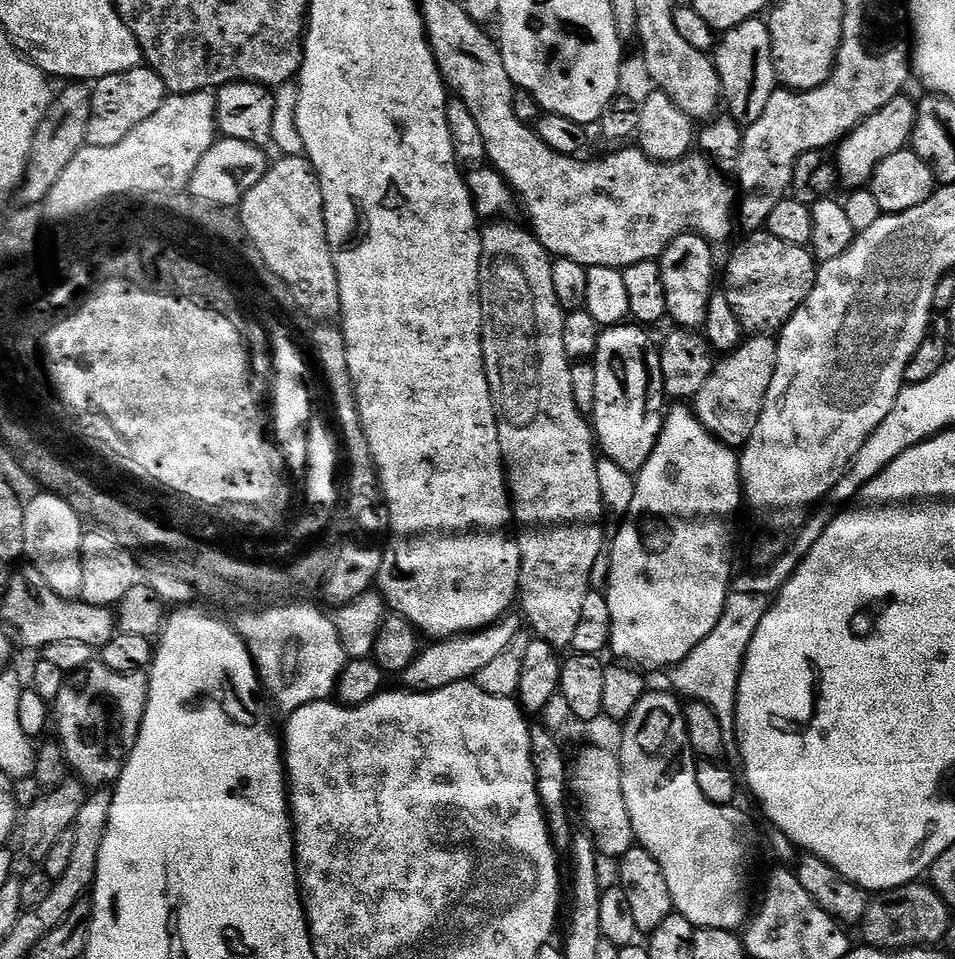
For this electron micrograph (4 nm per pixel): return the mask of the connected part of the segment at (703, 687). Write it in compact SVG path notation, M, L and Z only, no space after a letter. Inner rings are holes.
M729 591L722 618L718 618L718 626L714 626L712 633L702 638L698 646L694 646L694 650L685 660L678 662L666 672L669 682L673 684L671 687L681 697L704 703L717 715L718 723L722 726L722 734L728 738L736 735L736 699L744 659L754 638L754 630L758 630L762 618L766 618L769 603L769 597L762 594Z

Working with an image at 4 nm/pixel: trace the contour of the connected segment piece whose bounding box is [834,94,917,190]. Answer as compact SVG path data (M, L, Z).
M908 94L895 96L882 110L870 114L840 141L834 152L836 175L839 183L848 190L863 189L871 181L874 170L882 162L882 158L890 158L890 154L898 154L909 147L910 137L916 121L917 101L911 100Z

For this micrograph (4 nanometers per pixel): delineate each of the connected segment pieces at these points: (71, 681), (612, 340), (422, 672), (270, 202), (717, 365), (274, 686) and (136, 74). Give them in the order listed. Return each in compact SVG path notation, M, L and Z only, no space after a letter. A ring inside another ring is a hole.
M91 662L65 679L62 690L54 702L54 732L56 728L54 736L64 751L67 767L85 785L112 786L120 779L120 772L136 745L147 701L148 677L142 672L118 674L118 670L110 670L110 666Z
M625 322L619 326L608 326L600 333L600 341L598 342L598 350L594 357L596 365L596 373L598 374L598 387L594 390L594 410L590 413L591 423L594 425L594 439L598 445L599 451L605 457L614 462L618 462L618 466L622 466L622 470L638 474L646 466L646 462L650 458L650 454L654 454L654 446L658 442L660 432L664 428L666 419L666 397L664 395L664 379L662 378L662 370L660 369L660 353L657 345L652 345L652 340L647 336L643 327L637 326L632 322Z
M505 614L490 627L481 628L478 632L445 636L429 643L432 645L429 648L427 645L414 658L414 662L406 666L402 674L403 687L414 692L433 692L442 686L456 684L459 680L472 680L478 670L482 670L482 666L488 665L496 655L502 654L502 650L506 650L506 646L510 646L510 642L514 642L516 635L522 631L521 617L512 615Z
M281 155L279 159L238 205L243 235L262 254L269 270L286 282L297 309L316 320L312 322L335 321L340 315L340 291L326 238L320 183L303 155Z
M756 334L745 339L735 351L713 363L710 378L706 378L702 390L698 390L694 397L694 411L702 426L733 450L743 449L750 434L754 434L754 426L758 426L766 402L766 390L770 390L770 378L774 378L778 362L776 346L777 341L768 334Z
M284 602L272 607L276 608L264 608L261 612L241 611L241 616L234 620L236 633L244 639L244 645L256 663L256 674L260 677L267 699L273 705L276 703L284 714L329 699L336 691L336 683L346 663L333 617L315 608L312 602Z
M147 66L104 76L91 85L90 91L92 101L84 139L89 148L118 146L118 142L122 142L122 138L126 138L126 134L130 134L134 126L142 126L142 122L146 122L150 114L158 114L158 110L170 95L162 78L158 78L155 70Z

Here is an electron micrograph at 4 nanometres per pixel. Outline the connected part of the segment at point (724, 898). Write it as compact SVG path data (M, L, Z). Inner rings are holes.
M655 690L645 692L644 697L638 702L638 706L634 706L634 714L630 714L630 718L623 721L624 737L620 740L618 755L622 766L622 794L626 798L626 810L630 810L630 822L634 826L637 845L646 849L656 859L658 866L662 866L662 874L666 874L666 886L670 886L673 909L679 915L686 917L695 929L713 928L714 930L736 932L743 929L750 919L747 900L748 863L752 860L752 847L756 844L756 836L752 833L752 824L748 821L747 814L740 809L740 806L715 804L706 798L706 794L702 794L702 790L698 790L698 774L696 773L698 757L691 748L690 738L687 734L687 722L684 717L685 705L679 695L668 692L655 692Z

